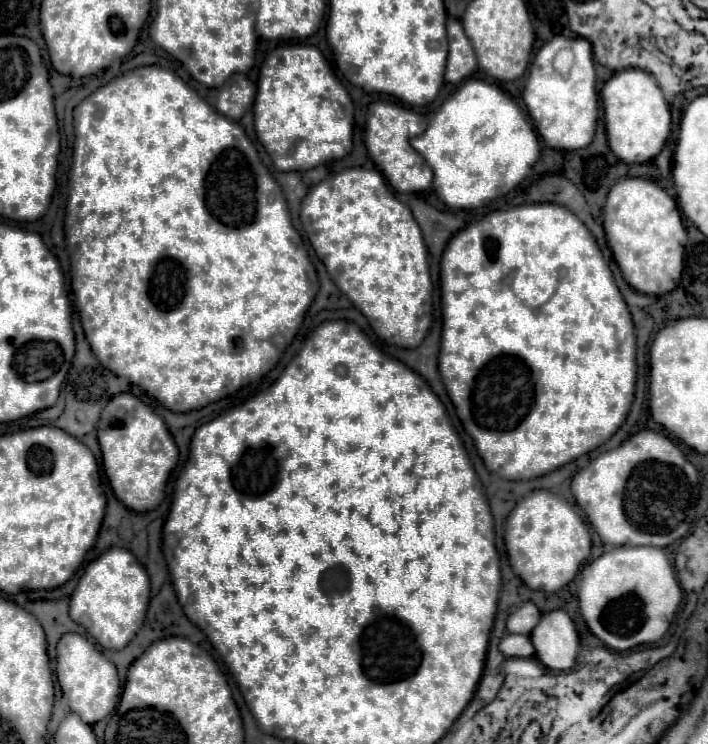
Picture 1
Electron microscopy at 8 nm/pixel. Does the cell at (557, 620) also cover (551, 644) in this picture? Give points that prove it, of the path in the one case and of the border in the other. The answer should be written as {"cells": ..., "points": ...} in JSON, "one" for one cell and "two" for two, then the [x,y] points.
{"cells":"one","points":[[561,633]]}

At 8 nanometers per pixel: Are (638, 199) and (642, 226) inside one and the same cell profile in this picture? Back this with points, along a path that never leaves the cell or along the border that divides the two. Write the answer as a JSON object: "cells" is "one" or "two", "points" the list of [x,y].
{"cells":"one","points":[[644,202]]}

